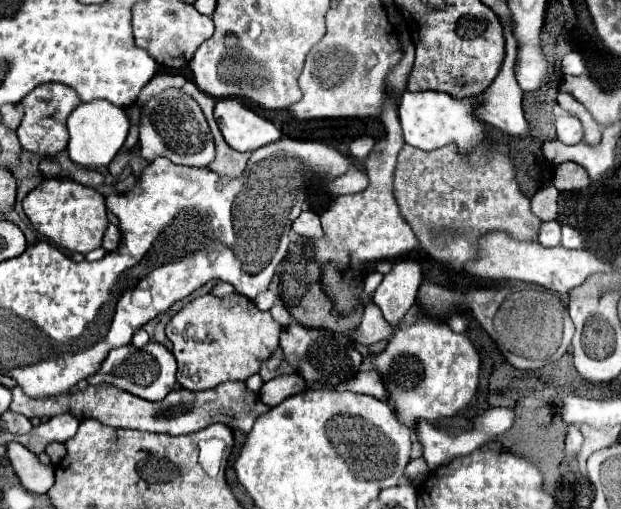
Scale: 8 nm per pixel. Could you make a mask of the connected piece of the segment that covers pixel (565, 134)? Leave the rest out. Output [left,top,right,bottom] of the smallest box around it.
[556,115,582,145]

